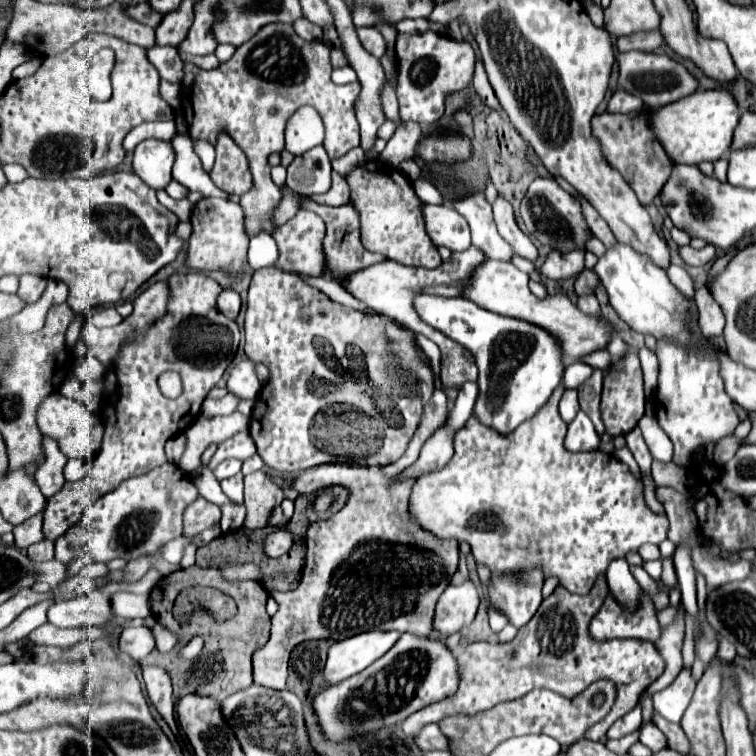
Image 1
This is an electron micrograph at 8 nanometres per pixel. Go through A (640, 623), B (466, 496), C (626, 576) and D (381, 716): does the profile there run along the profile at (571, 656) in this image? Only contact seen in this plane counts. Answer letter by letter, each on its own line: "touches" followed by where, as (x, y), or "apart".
A: touches (612, 638)
B: touches (578, 593)
C: touches (607, 584)
D: touches (440, 699)

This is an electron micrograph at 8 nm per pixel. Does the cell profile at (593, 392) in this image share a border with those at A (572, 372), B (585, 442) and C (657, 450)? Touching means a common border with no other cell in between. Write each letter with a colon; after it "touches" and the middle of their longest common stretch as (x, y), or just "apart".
A: touches (586, 379)
B: touches (591, 421)
C: apart

